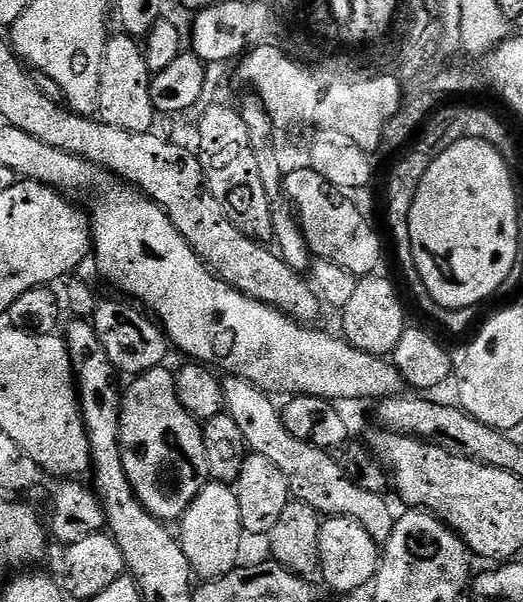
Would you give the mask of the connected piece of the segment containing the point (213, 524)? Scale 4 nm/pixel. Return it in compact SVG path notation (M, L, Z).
M208 481L183 513L181 525L183 527L177 530L177 538L182 543L191 569L200 579L220 578L240 565L239 549L243 546L245 531L241 524L241 508L237 508L237 496L228 483Z

